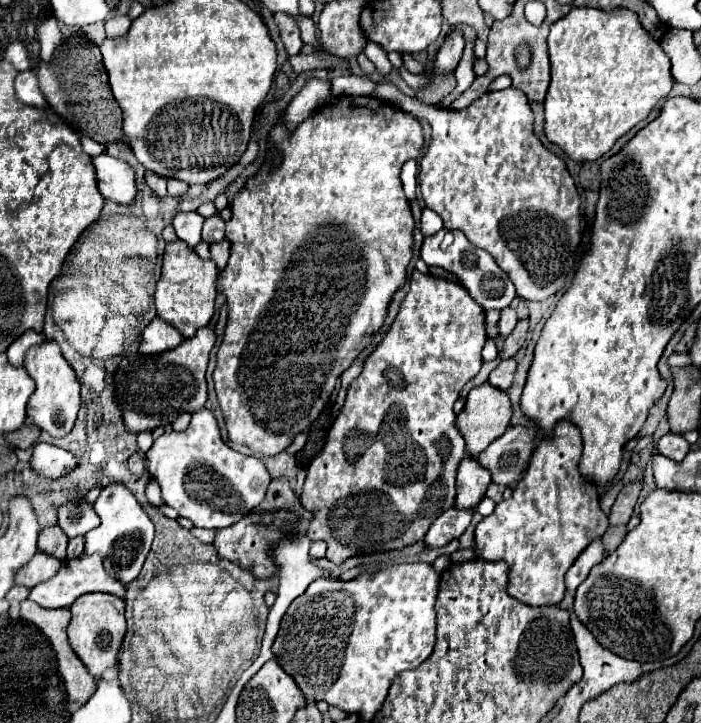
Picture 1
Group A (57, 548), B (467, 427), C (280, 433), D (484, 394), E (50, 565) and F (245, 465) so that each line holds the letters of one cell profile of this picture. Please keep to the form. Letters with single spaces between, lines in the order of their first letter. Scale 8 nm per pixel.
A
B D
C
E
F

